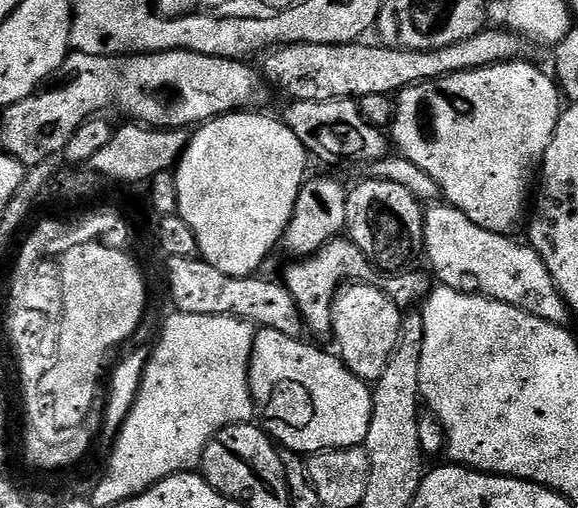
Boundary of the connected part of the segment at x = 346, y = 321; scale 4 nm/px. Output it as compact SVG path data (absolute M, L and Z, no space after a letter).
M349 284L338 293L337 299L333 301L333 328L332 337L337 337L336 349L345 367L357 378L370 384L376 383L379 376L383 376L383 368L391 360L391 356L397 347L397 341L401 338L401 319L403 317L402 307L398 306L380 285L373 284Z

